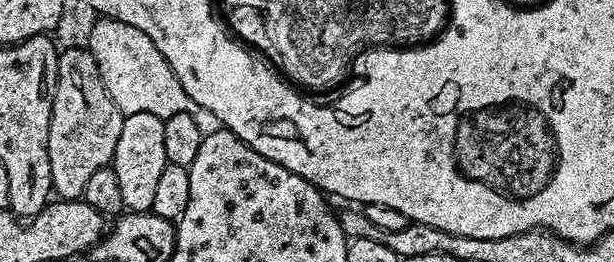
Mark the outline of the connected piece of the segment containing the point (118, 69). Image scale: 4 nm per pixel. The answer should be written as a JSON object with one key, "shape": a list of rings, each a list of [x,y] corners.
{"shape":[[[100,16],[95,20],[86,49],[94,56],[106,92],[110,92],[110,100],[114,100],[121,114],[150,112],[150,116],[166,119],[177,112],[201,113],[200,105],[186,96],[186,88],[182,88],[178,76],[174,76],[174,68],[170,68],[162,52],[154,48],[154,40],[150,40],[146,32],[138,32],[134,24],[120,22],[117,18]]]}

